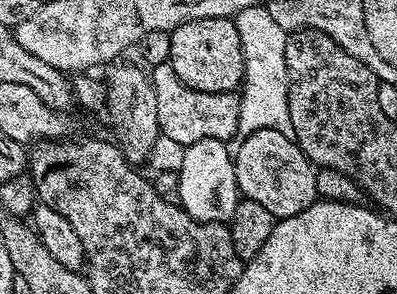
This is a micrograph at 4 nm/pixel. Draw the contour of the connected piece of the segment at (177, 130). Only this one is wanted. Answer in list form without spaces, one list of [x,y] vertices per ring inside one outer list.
[[[167,61],[152,67],[151,81],[155,92],[155,108],[159,112],[161,133],[179,140],[185,147],[199,140],[219,140],[226,143],[237,131],[240,100],[236,93],[212,94],[187,88]]]

